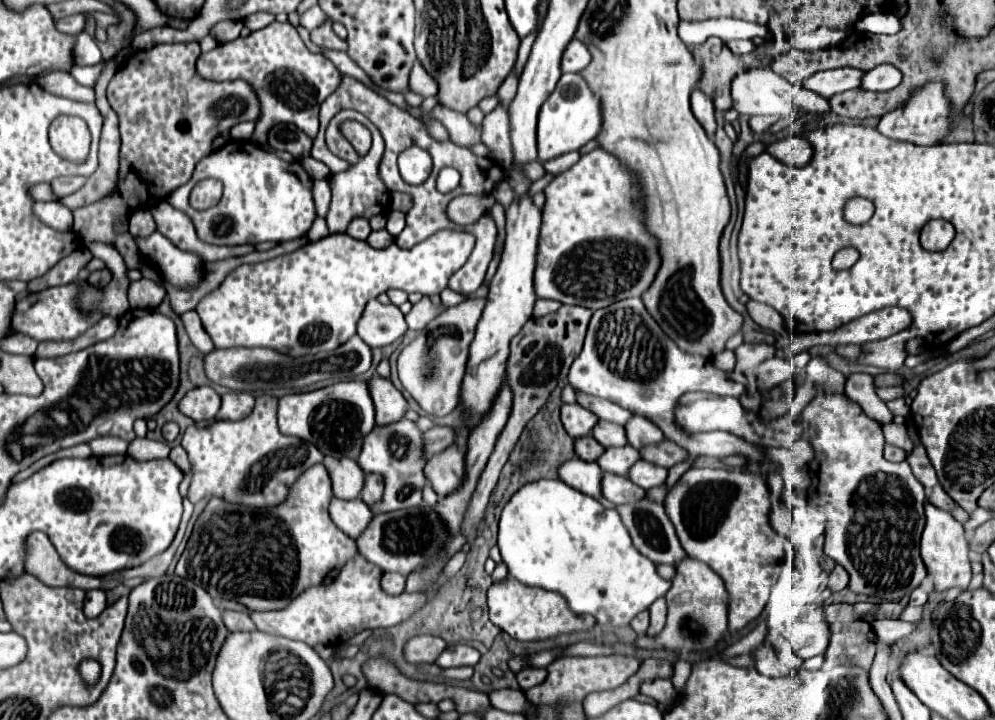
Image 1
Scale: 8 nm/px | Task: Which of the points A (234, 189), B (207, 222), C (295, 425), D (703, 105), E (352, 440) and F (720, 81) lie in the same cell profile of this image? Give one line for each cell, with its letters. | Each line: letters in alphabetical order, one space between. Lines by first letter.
A B
C E
D
F

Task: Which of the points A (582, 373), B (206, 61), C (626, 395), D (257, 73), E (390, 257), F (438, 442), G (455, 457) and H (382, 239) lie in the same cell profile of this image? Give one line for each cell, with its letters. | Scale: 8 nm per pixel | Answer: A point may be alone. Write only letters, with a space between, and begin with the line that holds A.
A C
B D
E
F
G
H

